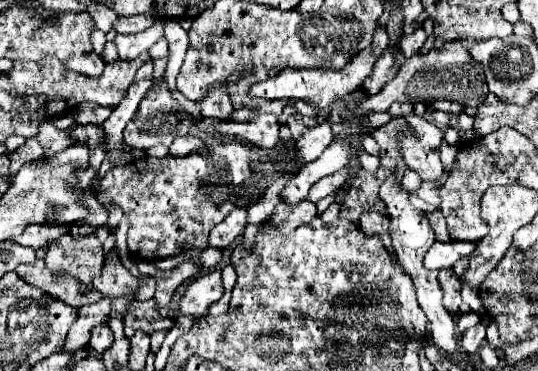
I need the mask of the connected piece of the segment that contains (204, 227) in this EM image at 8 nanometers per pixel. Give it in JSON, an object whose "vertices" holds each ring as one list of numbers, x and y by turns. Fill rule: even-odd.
{"vertices":[[223,138,221,142,215,142,215,144,207,146,201,156,187,156,187,158,163,158,163,160,145,158,145,160,135,160,135,162,129,162,129,168,131,168,131,170,127,170,127,166,117,166,117,168,109,170,109,172,105,174,105,178,101,180,101,184,99,184,99,194,97,194,99,204,101,204,103,208,109,208,111,204,115,204,115,206,119,206,119,208,129,216,127,246,129,246,131,258,135,258,135,260,145,260,145,262,155,262,155,260,163,260,163,258,169,258,169,256,183,254,183,252,187,252,187,250,191,250,191,248,207,248,207,236,209,236,209,232,211,232,219,222,223,222,223,220,227,218,227,214,235,208,235,204,243,198,241,184,243,184,245,178,249,178,249,176,253,174,253,172,251,172,251,146,249,146,249,144,243,144,243,142,235,140,235,138],[187,158,191,158,191,160,193,160,191,164,195,164,195,170,193,170,193,172,187,172,187,164,189,164]]}

